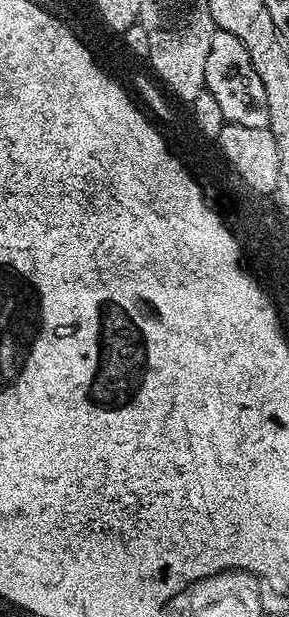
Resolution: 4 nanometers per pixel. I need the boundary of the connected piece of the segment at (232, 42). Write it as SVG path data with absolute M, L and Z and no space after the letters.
M214 31L212 46L208 46L208 63L204 66L204 82L205 91L210 92L220 105L225 123L269 128L264 82L260 82L260 74L256 74L252 58L248 58L248 50L244 50L244 42L240 42L236 34Z

